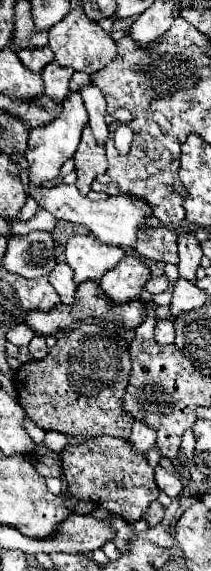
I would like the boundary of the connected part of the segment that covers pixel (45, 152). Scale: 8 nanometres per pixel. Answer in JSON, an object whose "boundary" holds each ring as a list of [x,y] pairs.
{"boundary":[[[72,93],[66,97],[64,109],[62,109],[58,119],[54,119],[50,125],[36,127],[30,131],[28,151],[26,151],[26,157],[30,157],[28,185],[26,185],[28,189],[42,189],[46,181],[52,181],[54,177],[58,177],[62,163],[74,155],[74,151],[80,143],[80,133],[82,133],[86,123],[88,123],[88,113],[86,113],[86,107],[82,103],[82,97],[78,93]]]}

